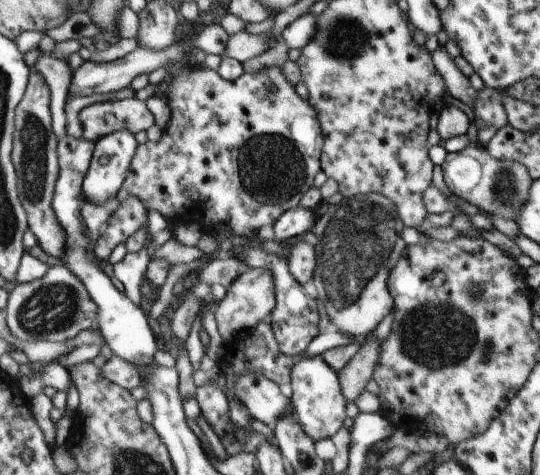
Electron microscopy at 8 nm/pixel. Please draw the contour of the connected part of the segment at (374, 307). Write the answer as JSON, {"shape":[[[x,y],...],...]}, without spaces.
{"shape":[[[379,193],[343,198],[338,203],[329,204],[321,216],[316,217],[310,230],[317,239],[313,245],[316,265],[312,279],[317,299],[323,304],[332,329],[351,335],[354,340],[363,339],[375,330],[387,313],[393,311],[394,299],[386,282],[391,269],[398,264],[401,251],[406,247],[400,236],[401,229],[404,229],[404,225],[396,219],[395,205]]]}

